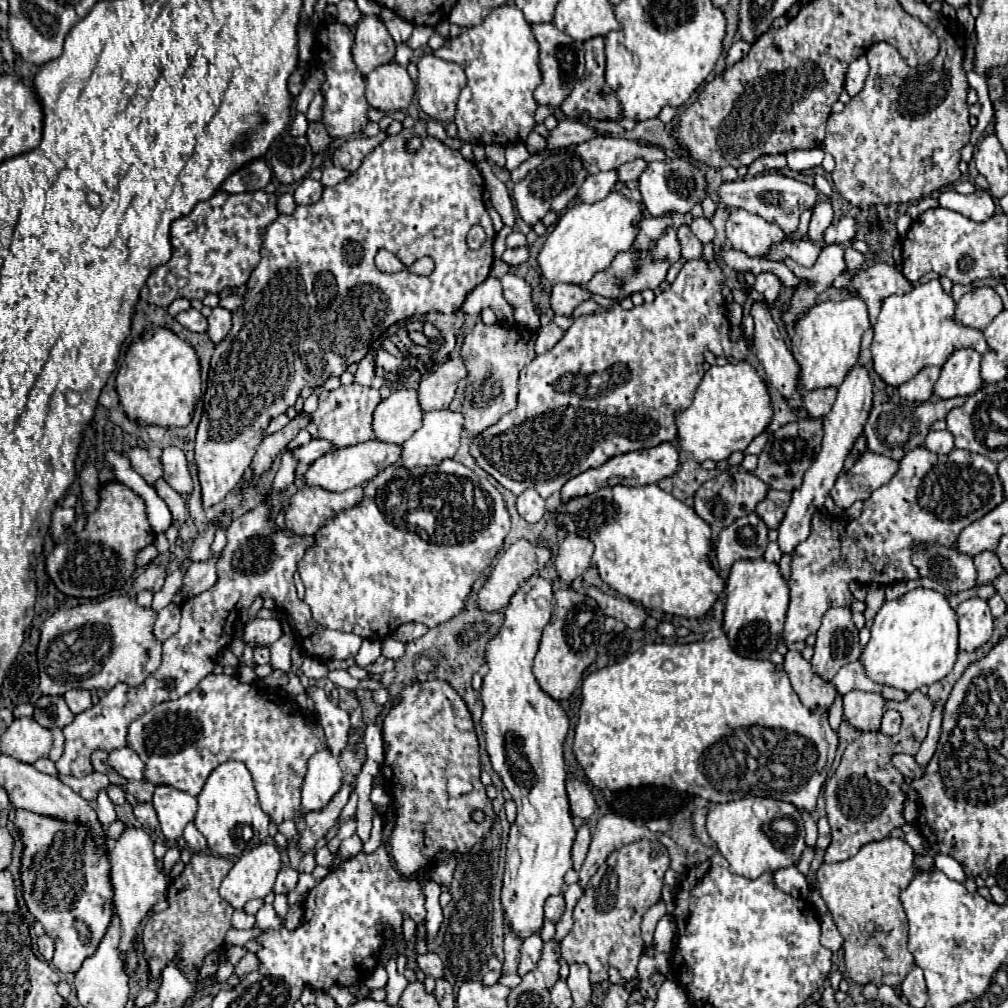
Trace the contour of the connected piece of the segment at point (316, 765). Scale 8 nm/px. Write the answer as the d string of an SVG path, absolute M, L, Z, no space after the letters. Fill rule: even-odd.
M330 751L316 753L308 763L302 787L304 811L320 811L342 787L342 769Z

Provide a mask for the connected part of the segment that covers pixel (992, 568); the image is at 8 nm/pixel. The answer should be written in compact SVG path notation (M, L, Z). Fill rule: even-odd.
M982 551L976 555L974 565L978 569L978 583L992 583L1004 571L994 551Z

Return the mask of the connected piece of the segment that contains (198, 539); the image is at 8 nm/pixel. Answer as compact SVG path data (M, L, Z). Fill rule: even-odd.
M210 525L210 529L206 529L206 533L198 533L194 537L194 543L188 551L188 561L206 561L212 557L212 541L214 541L214 533L218 531L218 525Z

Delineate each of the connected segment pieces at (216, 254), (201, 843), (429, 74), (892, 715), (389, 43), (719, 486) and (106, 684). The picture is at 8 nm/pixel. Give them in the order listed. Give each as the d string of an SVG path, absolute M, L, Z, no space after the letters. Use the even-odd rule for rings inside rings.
M218 191L214 197L200 201L190 215L172 223L172 259L152 271L140 291L140 297L166 309L178 297L204 299L206 295L220 293L226 287L244 285L260 261L260 247L266 227L276 217L276 195L268 195L266 191L242 195Z
M188 823L186 825L186 829L184 829L184 841L186 841L186 845L192 849L192 851L206 851L208 849L208 843L206 843L206 837L194 827L194 823Z
M432 53L418 59L418 101L422 111L436 121L454 121L456 101L466 85L464 71Z
M886 711L884 717L882 717L882 727L880 727L880 733L884 735L896 735L898 729L900 729L900 723L902 723L902 717L898 711Z
M374 15L362 17L360 23L356 25L356 35L354 35L354 45L352 45L352 59L360 75L366 77L378 65L390 63L392 57L394 57L394 39L390 37L386 25ZM380 43L388 47L384 57L376 55L376 47Z
M732 471L730 473L720 473L716 479L704 483L698 491L696 491L696 501L694 501L694 511L716 531L724 529L726 525L732 525L738 517L746 517L750 515L756 505L766 497L770 485L766 485L762 479L758 479L754 473L740 473L740 471Z
M126 595L104 596L72 609L58 609L40 627L38 673L42 695L64 695L72 687L110 691L116 683L144 683L160 667L162 657L162 645L152 633L154 621L152 609L138 607Z

